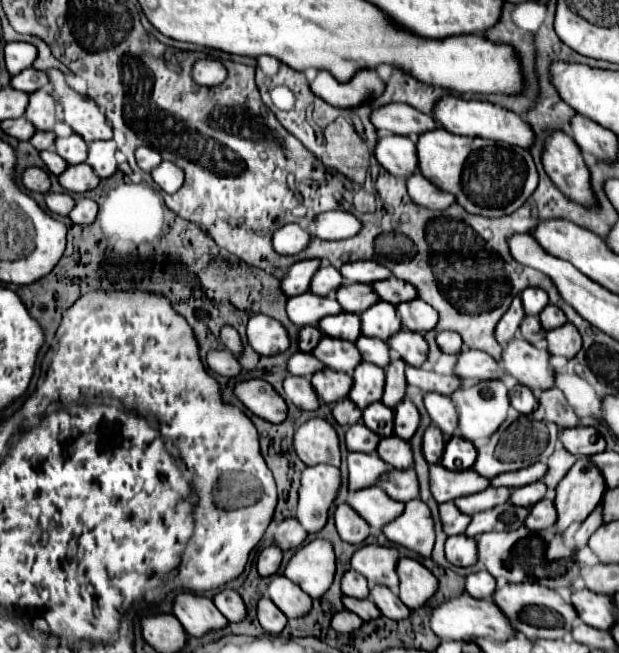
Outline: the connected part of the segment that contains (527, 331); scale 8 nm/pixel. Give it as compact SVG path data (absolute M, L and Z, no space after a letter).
M526 316L524 322L522 322L522 326L520 326L520 332L522 332L522 336L524 336L528 342L532 342L532 340L542 332L540 320L538 320L536 316Z

